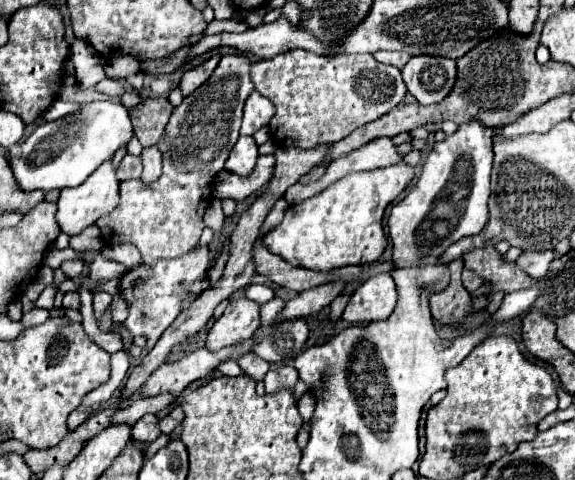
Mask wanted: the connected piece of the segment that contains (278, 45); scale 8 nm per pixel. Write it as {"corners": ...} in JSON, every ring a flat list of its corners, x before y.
{"corners":[[281,16,279,20,275,20,275,22,271,22,271,24,261,24,261,26,257,26,257,28,249,28,249,30,243,32,243,34,205,36,205,38,201,38,197,44,193,44,193,46,189,48,189,54,187,54,185,62,191,60,191,58,195,58,195,56,201,56,201,54,205,54,205,52,209,52,209,50,213,50,213,48,219,48,219,46,231,46,231,48,239,50,241,54,253,54,253,56,257,56,257,58,273,58,273,56,277,56,277,54,281,54,281,52,285,52,285,50,289,50,289,48,303,48,303,50,311,50,311,52,317,52,317,54,325,52,325,48,321,48,321,42,317,42,309,32,305,32,305,30,301,30,301,28,297,28,297,26,291,26,291,24]]}

